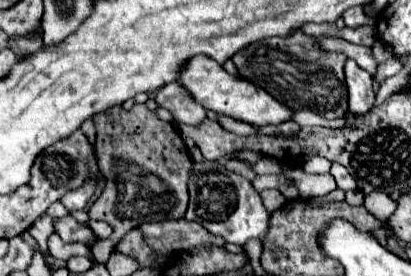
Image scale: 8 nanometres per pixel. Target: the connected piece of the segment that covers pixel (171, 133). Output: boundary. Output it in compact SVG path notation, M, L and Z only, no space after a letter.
M139 105L139 111L137 107L131 111L111 107L107 113L95 115L93 123L97 127L95 155L107 183L101 197L89 209L89 217L103 219L113 227L113 243L143 223L185 217L191 157L175 125L161 121L157 115L153 117L147 105Z

